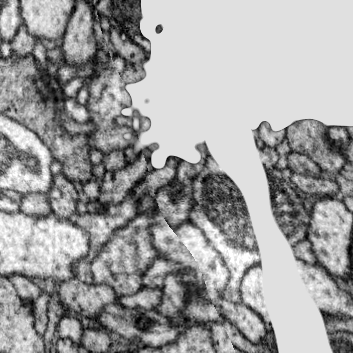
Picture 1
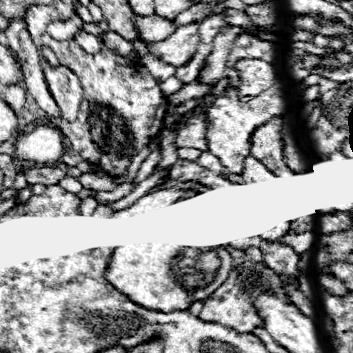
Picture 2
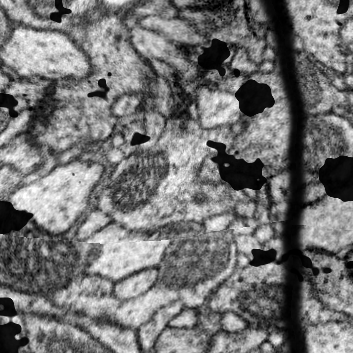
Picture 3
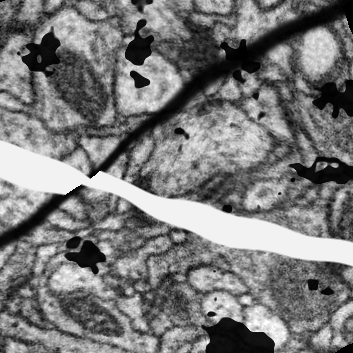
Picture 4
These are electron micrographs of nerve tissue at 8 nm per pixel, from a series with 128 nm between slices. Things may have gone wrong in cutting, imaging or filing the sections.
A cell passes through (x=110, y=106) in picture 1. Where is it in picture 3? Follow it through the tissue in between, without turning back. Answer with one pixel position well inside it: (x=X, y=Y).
(x=149, y=43)

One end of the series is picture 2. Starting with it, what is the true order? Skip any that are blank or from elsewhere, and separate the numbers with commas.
2, 4, 3, 1

